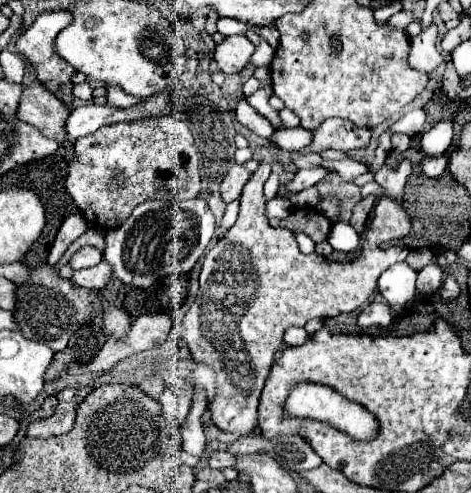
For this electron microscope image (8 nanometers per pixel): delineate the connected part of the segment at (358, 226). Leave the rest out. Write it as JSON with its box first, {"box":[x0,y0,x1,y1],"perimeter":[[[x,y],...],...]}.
{"box":[351,196,379,234],"perimeter":[[[371,196],[371,198],[363,198],[355,208],[353,208],[353,218],[351,218],[351,226],[363,234],[365,232],[365,226],[367,226],[367,206],[373,204],[373,200],[377,200],[379,196]]]}

